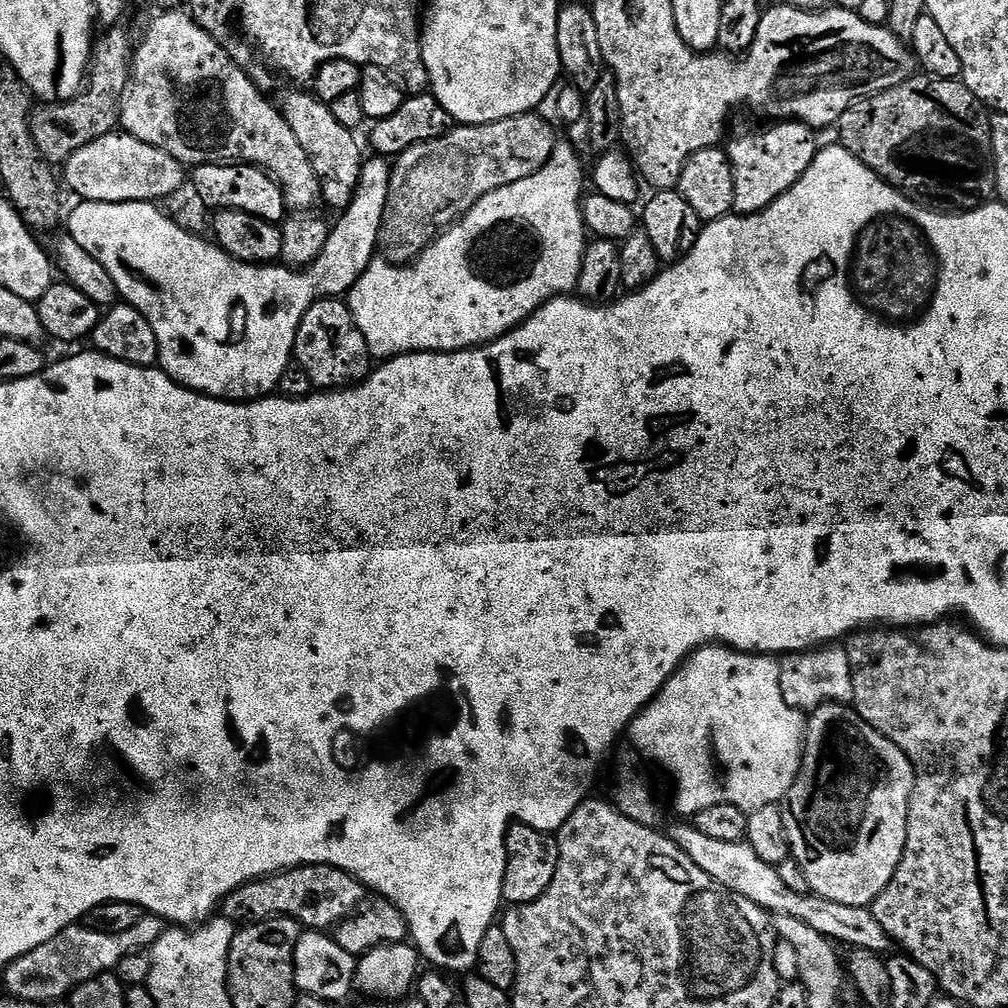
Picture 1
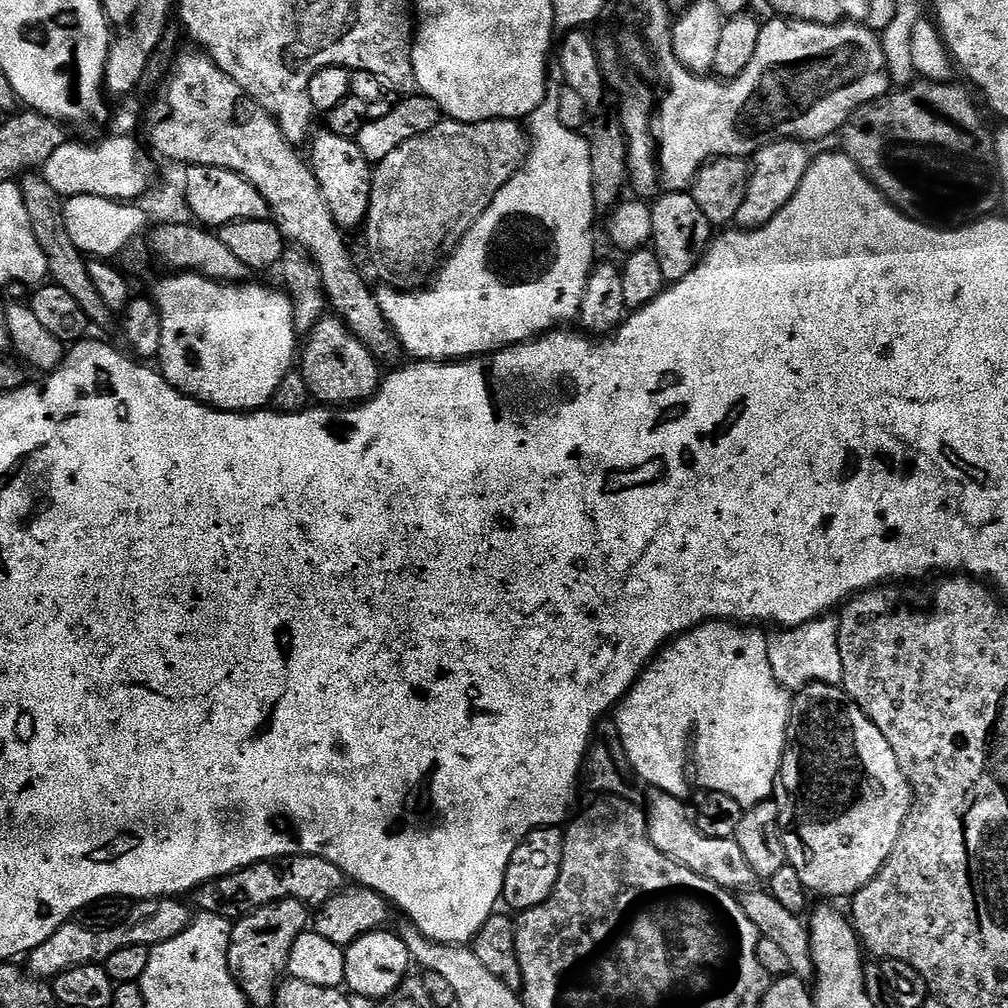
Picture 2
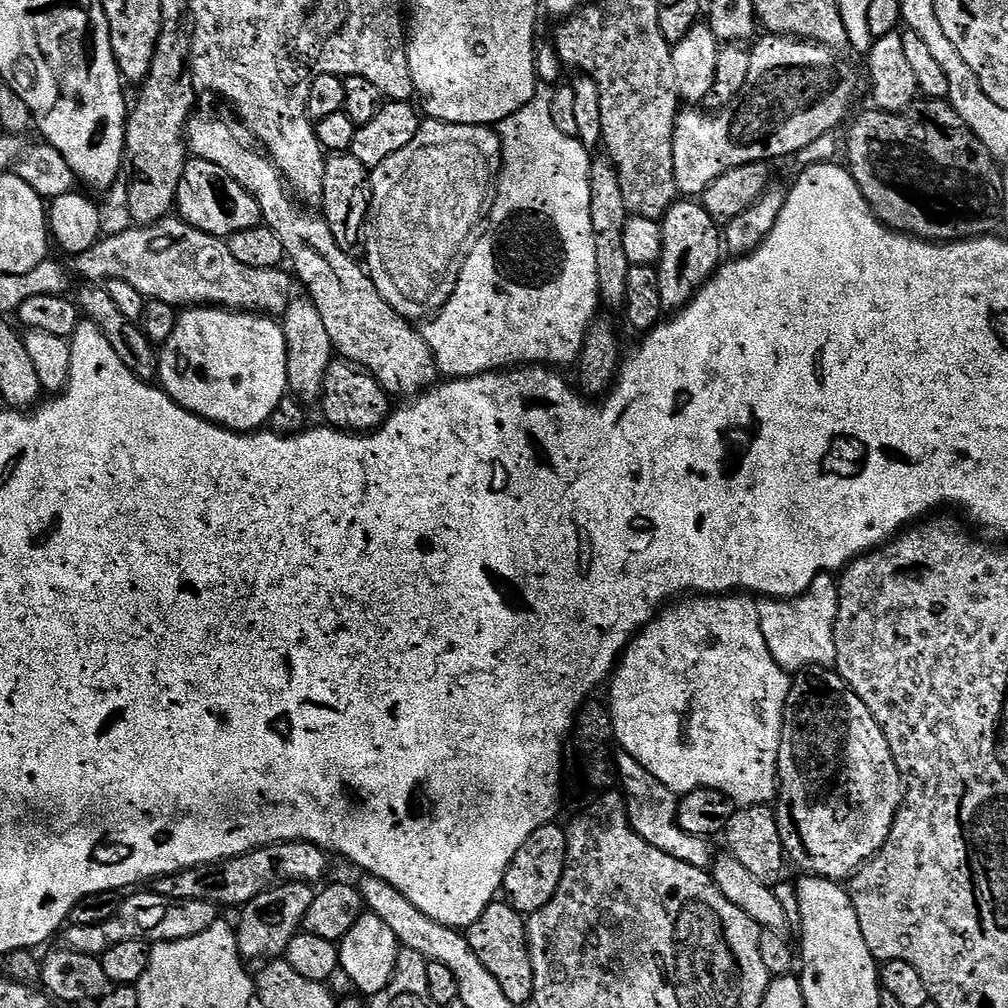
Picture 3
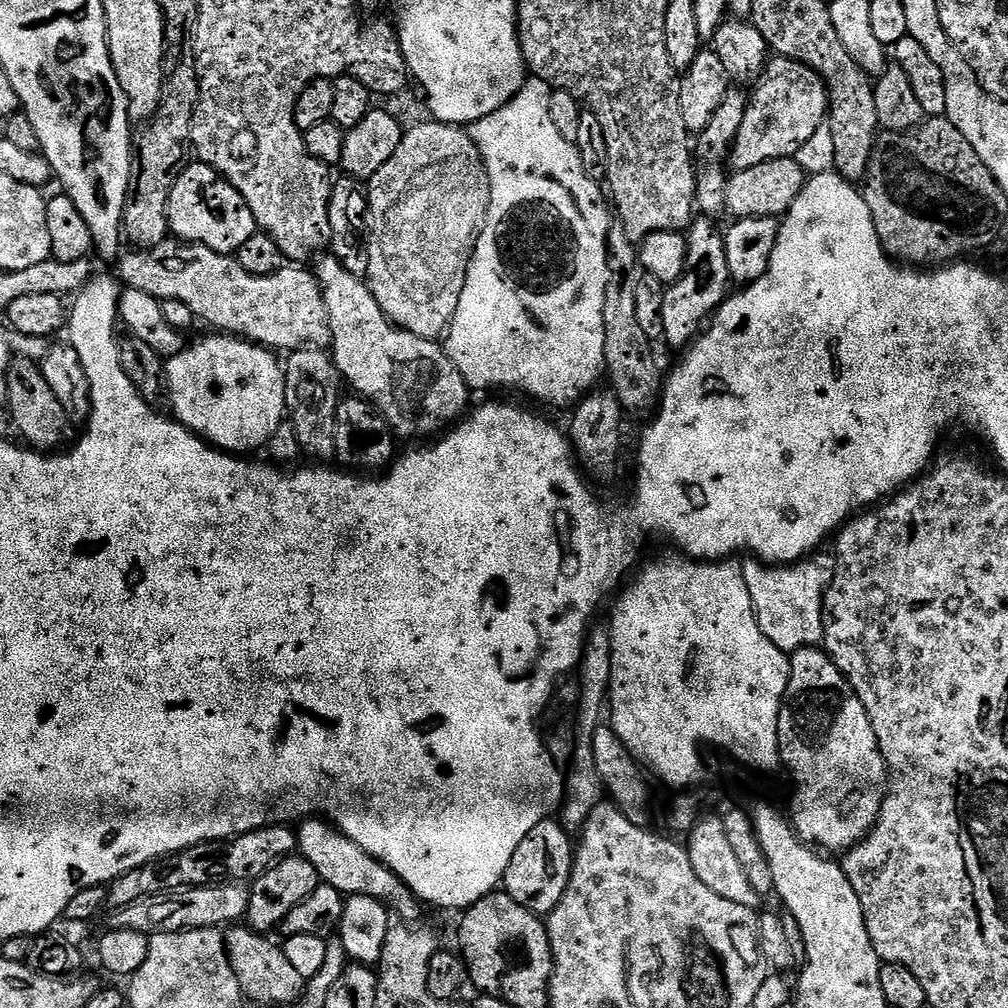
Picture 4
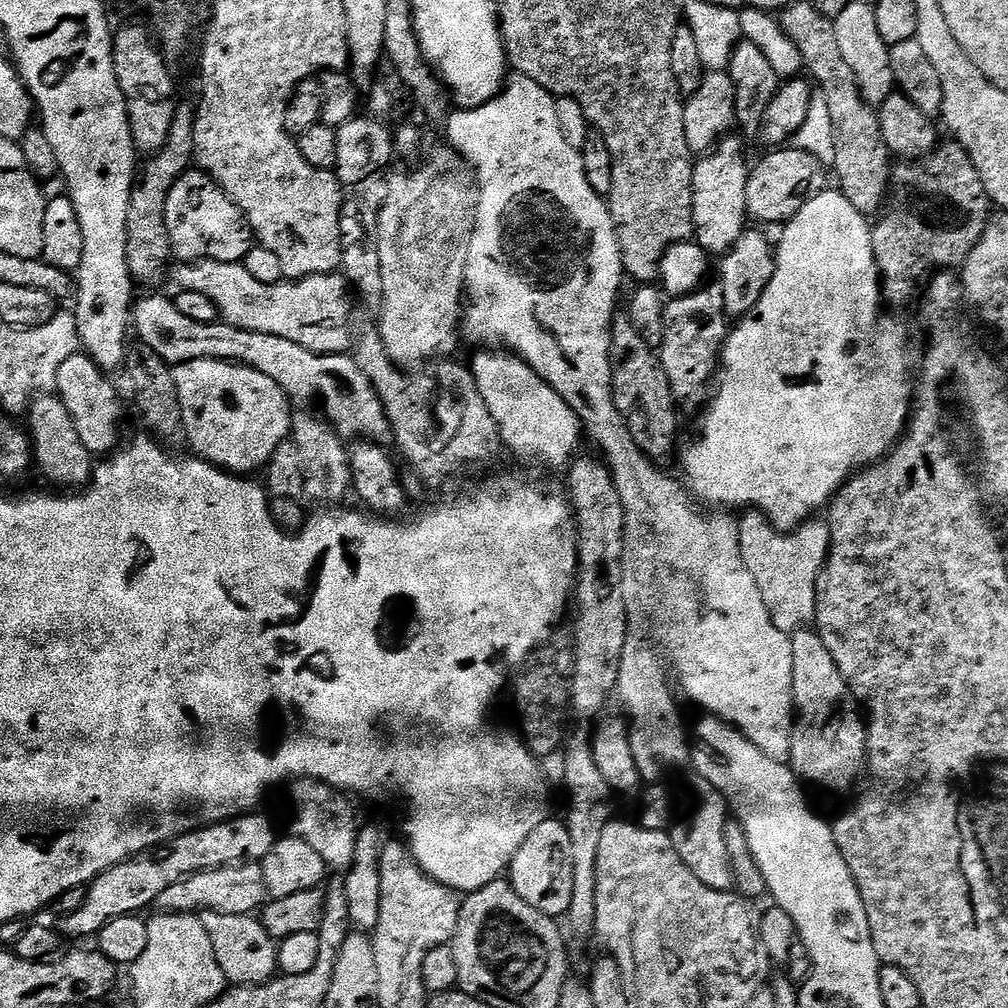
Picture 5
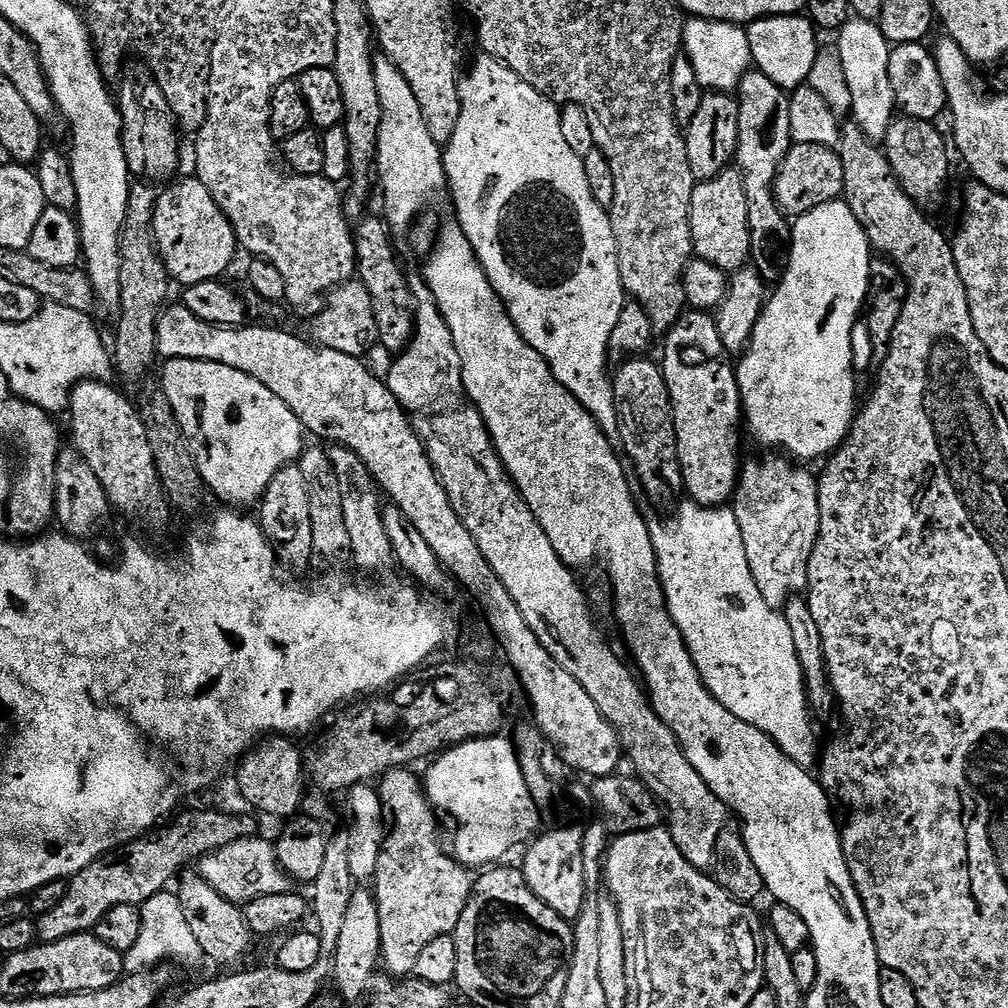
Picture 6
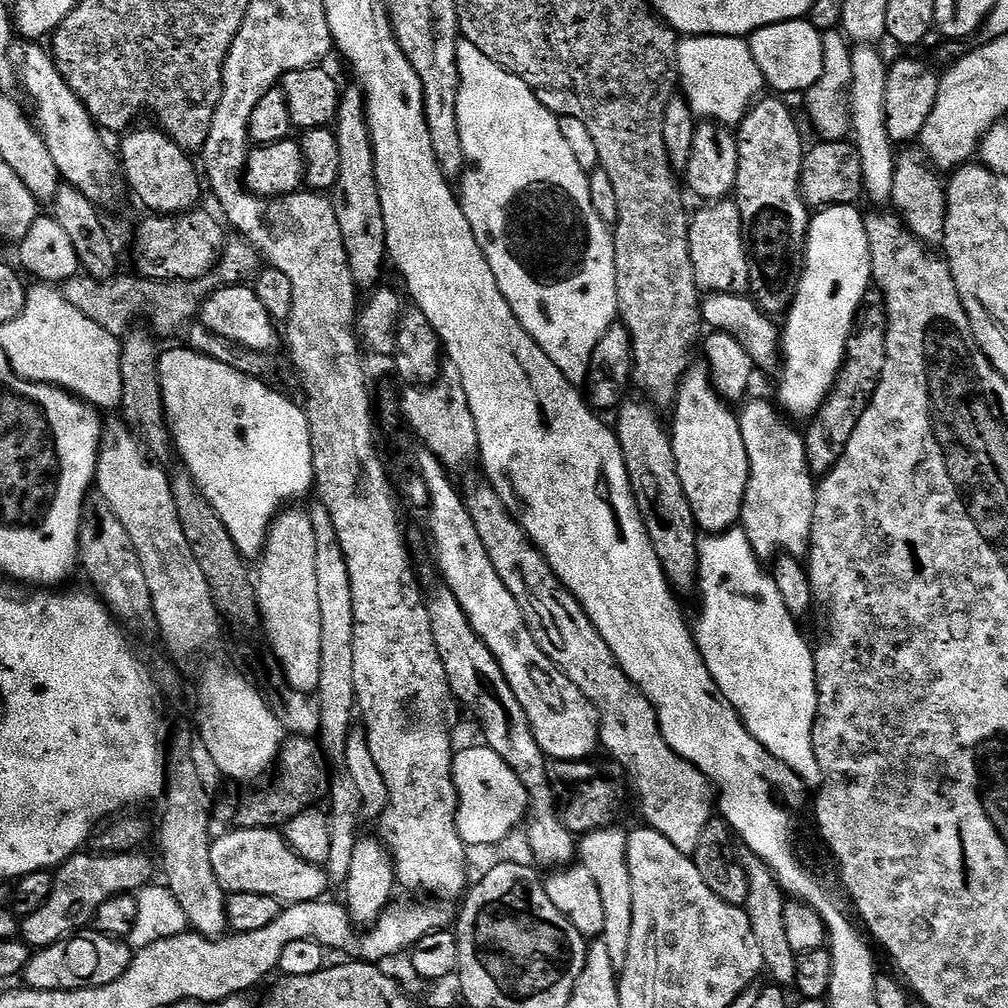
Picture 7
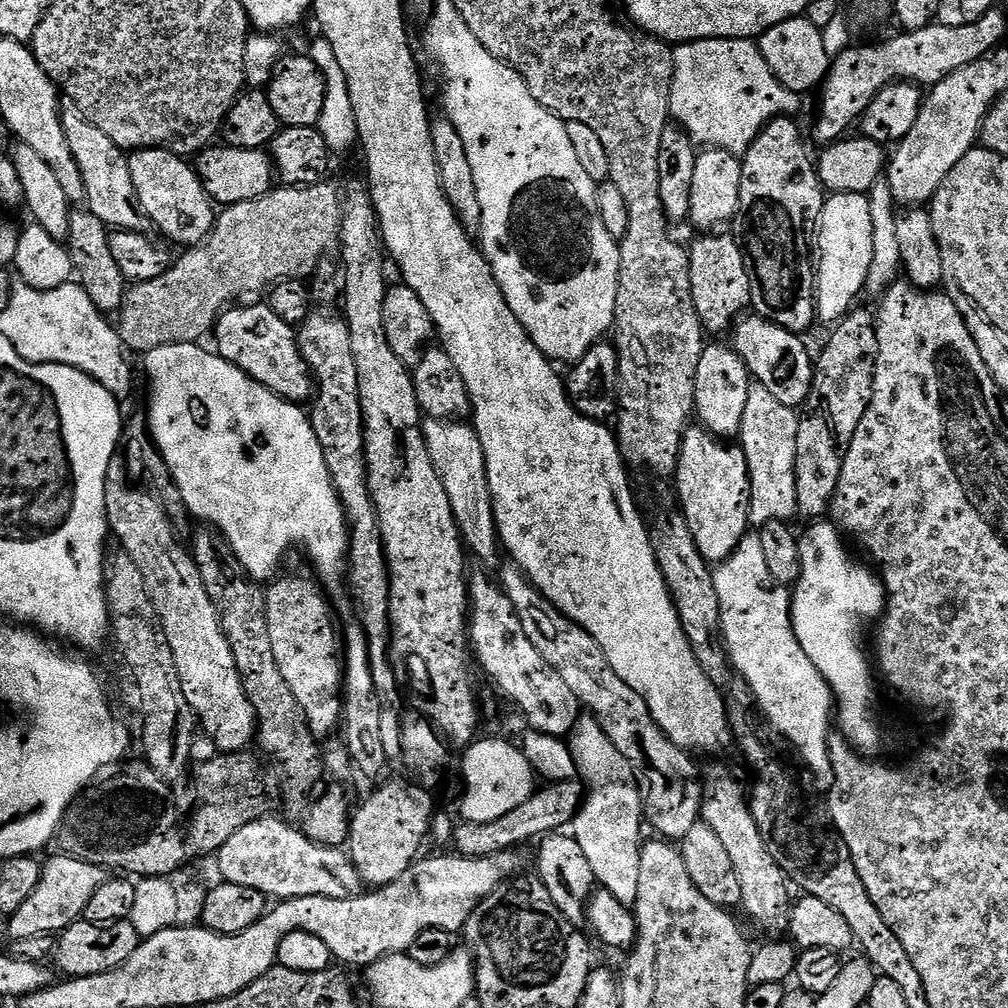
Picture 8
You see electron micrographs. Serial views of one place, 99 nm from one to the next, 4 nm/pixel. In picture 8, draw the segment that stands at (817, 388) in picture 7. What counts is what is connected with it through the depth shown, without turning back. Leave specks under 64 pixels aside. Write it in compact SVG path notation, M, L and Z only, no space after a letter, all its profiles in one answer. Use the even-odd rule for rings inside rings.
M838 192L825 199L814 248L818 253L814 267L819 319L839 322L857 303L856 295L864 292L870 262L874 258L874 222L870 218L870 202L865 193Z

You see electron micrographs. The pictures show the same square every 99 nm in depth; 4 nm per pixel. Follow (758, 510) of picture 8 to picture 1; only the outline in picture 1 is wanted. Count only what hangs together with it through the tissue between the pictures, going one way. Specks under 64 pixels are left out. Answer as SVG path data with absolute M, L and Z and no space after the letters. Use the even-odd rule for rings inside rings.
M821 646L811 652L794 652L780 660L780 685L786 706L801 714L814 711L823 704L852 704L854 682L848 649L844 646Z

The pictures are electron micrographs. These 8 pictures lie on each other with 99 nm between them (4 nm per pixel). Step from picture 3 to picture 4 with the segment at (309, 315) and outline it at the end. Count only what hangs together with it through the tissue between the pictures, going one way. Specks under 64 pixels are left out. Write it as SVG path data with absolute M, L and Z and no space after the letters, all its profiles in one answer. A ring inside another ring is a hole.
M297 348L283 361L284 369L284 406L290 413L290 423L294 426L294 432L298 434L300 451L306 457L313 456L313 461L328 462L336 455L336 411L342 399L342 377L332 361L331 355L325 349Z

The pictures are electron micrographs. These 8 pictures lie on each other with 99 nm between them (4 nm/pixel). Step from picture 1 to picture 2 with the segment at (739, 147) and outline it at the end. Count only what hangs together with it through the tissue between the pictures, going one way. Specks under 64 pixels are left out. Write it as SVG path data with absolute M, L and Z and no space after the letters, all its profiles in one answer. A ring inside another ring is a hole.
M780 140L776 144L768 144L751 157L746 198L742 198L742 206L738 206L734 221L737 229L765 228L786 207L790 198L794 198L798 186L802 186L802 178L806 178L808 173L810 155L804 148L807 147L801 141Z

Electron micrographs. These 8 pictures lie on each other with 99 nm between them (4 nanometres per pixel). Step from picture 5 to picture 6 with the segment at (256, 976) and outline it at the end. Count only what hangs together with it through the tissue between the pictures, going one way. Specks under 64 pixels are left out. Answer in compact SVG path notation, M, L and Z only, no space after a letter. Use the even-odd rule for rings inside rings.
M188 870L179 877L178 885L175 889L178 902L182 906L182 914L186 917L186 923L190 926L194 939L197 940L198 946L202 946L205 957L216 964L236 964L248 951L252 948L254 937L252 931L246 926L246 920L241 905L231 904L226 898L222 898L222 894L218 894L218 890L214 890L214 886L210 886L200 877L199 871Z

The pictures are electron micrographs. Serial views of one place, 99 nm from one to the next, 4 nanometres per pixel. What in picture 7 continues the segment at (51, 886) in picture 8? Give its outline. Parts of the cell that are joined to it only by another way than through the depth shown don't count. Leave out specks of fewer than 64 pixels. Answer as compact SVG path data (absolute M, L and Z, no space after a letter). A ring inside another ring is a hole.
M88 850L77 852L55 869L54 890L50 890L50 898L46 898L46 903L34 910L34 914L20 920L19 939L29 948L39 950L87 929L95 921L96 911L102 902L110 902L110 898L118 894L139 893L141 888L153 883L152 860L146 853L147 851L137 850L91 856Z

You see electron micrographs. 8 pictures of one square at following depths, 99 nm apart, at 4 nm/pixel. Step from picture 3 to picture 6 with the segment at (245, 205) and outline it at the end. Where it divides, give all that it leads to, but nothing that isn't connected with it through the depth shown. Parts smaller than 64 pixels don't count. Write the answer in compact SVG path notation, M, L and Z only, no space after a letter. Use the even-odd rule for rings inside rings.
M189 178L189 180L182 181L181 184L176 183L169 183L165 187L169 188L157 195L154 222L152 223L156 248L160 251L162 262L168 271L168 279L175 283L177 280L184 288L194 286L198 282L220 280L223 272L231 266L236 252L238 253L238 241L230 226L228 216L222 214L218 202L214 202L214 198L210 198L210 190L206 190L206 186L202 186L200 180Z

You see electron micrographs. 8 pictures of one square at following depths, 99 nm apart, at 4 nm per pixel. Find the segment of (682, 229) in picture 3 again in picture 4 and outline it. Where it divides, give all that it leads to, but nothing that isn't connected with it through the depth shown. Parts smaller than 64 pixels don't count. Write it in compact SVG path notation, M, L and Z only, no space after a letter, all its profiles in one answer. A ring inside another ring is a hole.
M696 218L686 229L686 266L682 278L667 285L662 298L663 343L684 350L700 335L730 295L732 275L726 266L724 232L716 229L711 219Z

